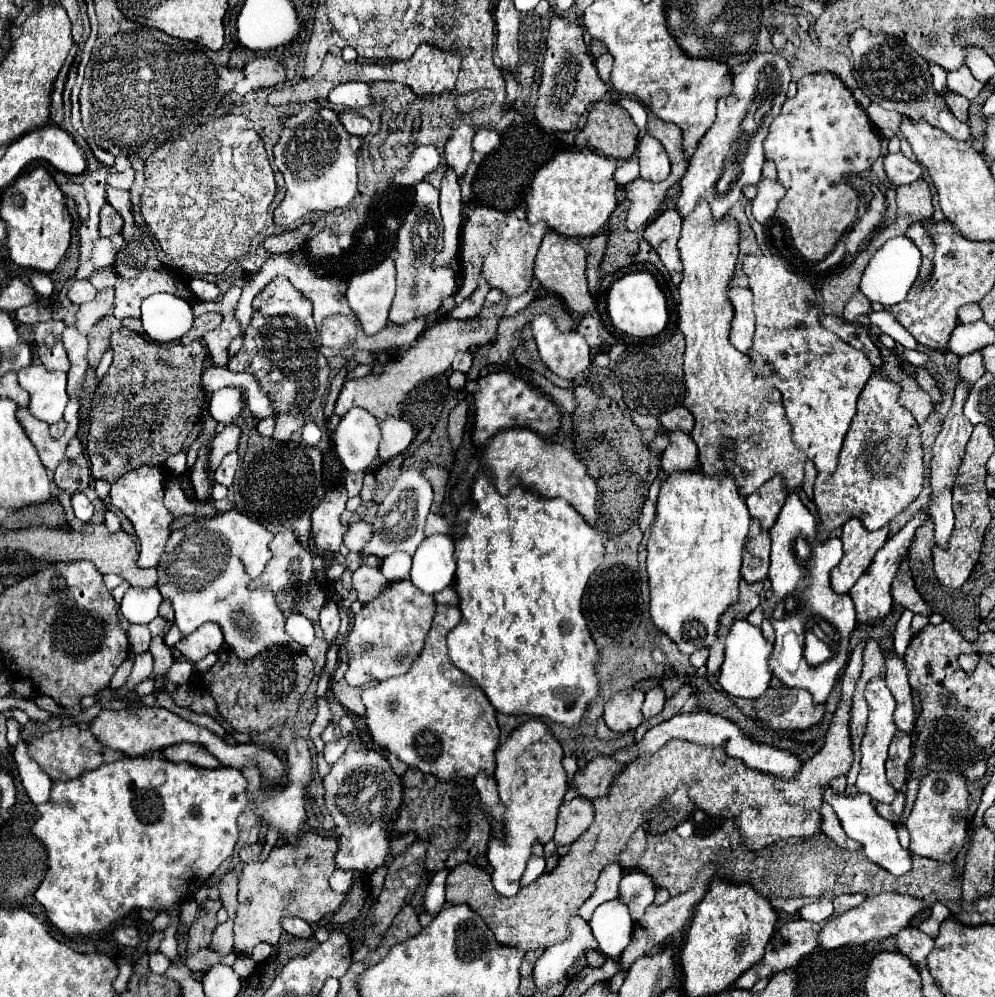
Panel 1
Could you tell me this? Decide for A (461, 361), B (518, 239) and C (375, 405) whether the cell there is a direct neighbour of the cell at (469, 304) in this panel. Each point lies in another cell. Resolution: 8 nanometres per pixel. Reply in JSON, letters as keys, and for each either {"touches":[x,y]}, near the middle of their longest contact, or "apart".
{"A":"apart","B":{"touches":[486,281]},"C":{"touches":[463,319]}}

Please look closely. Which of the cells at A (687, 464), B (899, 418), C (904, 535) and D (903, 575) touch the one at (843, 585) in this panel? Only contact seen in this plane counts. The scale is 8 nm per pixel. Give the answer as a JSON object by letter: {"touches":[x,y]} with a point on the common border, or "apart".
{"A":"apart","B":{"touches":[863,524]},"C":{"touches":[870,565]},"D":"apart"}

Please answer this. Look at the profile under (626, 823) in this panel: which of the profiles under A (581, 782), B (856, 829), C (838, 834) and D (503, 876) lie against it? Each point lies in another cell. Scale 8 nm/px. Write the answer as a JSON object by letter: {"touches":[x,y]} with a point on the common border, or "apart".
{"A":{"touches":[608,787]},"B":{"touches":[824,792]},"C":{"touches":[821,816]},"D":{"touches":[502,893]}}

